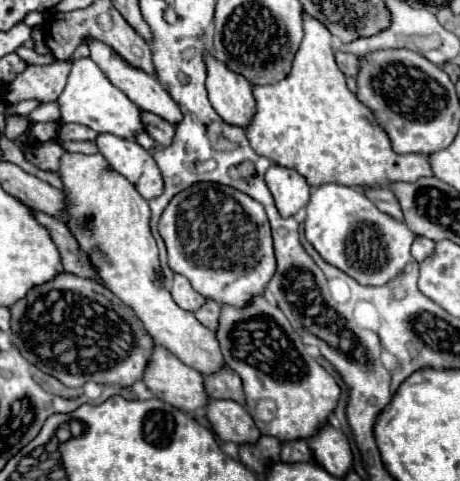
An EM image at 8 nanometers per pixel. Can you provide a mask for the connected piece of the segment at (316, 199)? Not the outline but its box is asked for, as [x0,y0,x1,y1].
[305,183,413,285]

